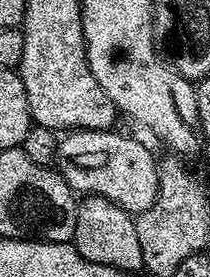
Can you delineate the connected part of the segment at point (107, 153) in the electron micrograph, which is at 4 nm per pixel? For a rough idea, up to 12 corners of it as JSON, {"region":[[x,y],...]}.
{"region":[[72,130],[56,169],[71,190],[137,216],[158,195],[142,142]]}

